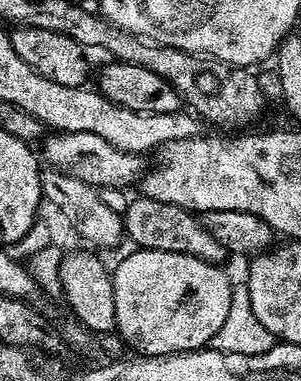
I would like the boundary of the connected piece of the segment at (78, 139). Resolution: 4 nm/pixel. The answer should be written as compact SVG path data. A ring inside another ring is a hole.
M54 132L47 135L41 141L40 156L49 167L60 170L64 174L68 174L72 178L80 178L80 182L88 182L88 186L93 188L124 188L133 189L141 181L142 177L148 171L147 157L141 152L125 152L116 146L112 146L112 142L104 142L104 138L100 138L100 134L88 134L87 132Z

